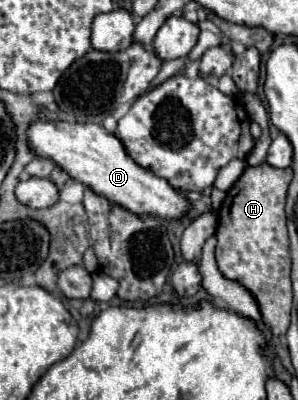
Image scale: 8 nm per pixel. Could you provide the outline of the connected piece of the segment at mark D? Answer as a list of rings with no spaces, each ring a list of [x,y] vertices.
[[[33,121],[27,127],[27,147],[33,155],[49,159],[53,163],[57,163],[57,167],[61,167],[71,179],[83,183],[85,187],[89,187],[91,191],[95,191],[97,195],[109,199],[109,203],[115,203],[139,217],[147,217],[153,215],[157,219],[181,219],[183,215],[187,215],[191,211],[191,201],[175,187],[169,185],[169,181],[153,175],[151,171],[139,167],[125,151],[123,143],[109,133],[103,125],[95,125],[95,123],[67,123],[67,121]]]

